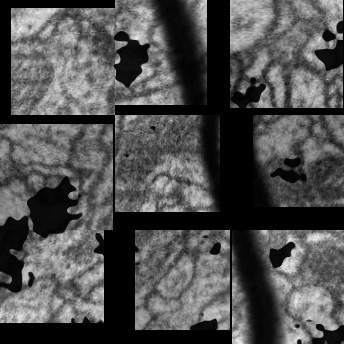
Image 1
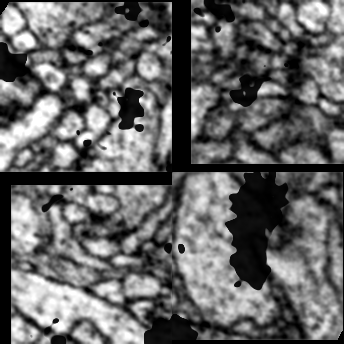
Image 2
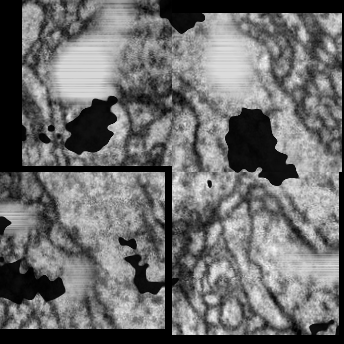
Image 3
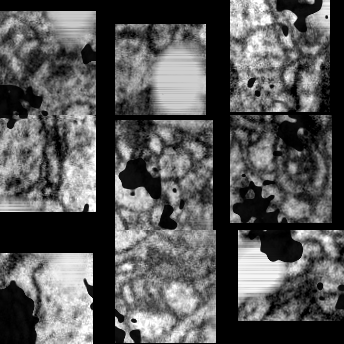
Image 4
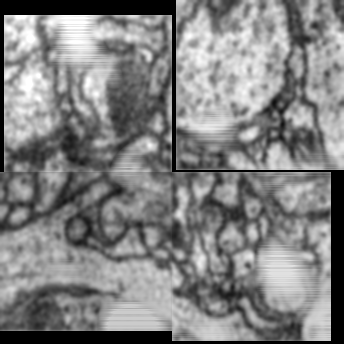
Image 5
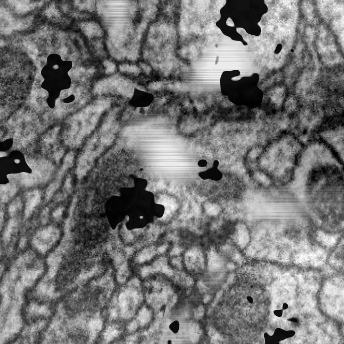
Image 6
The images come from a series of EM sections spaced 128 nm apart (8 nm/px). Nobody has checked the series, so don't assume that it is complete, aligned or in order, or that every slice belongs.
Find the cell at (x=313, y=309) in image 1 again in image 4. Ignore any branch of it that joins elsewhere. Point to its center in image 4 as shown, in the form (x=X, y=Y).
(x=183, y=299)

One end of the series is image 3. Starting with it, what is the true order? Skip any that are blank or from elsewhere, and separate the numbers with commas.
3, 2, 5, 4, 6, 1

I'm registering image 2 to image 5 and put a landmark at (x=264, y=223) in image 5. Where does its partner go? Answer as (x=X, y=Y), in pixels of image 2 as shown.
(x=85, y=251)

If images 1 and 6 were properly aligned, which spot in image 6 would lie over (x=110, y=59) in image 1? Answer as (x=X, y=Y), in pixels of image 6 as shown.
(x=76, y=56)

